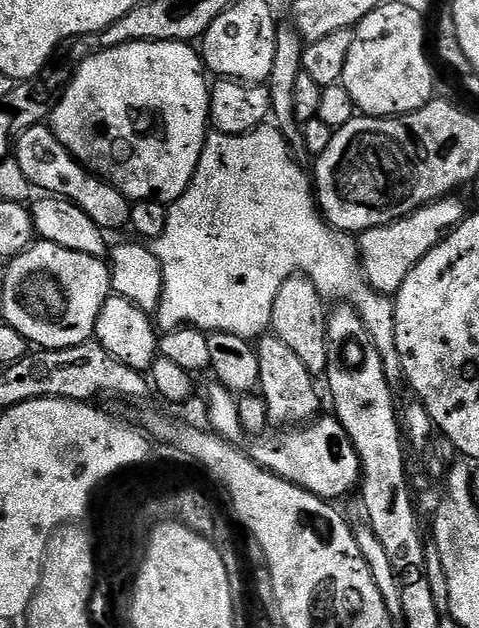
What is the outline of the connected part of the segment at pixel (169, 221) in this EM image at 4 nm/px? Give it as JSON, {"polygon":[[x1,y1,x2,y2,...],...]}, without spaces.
{"polygon":[[271,123,254,129,252,133,242,133,241,135,225,135,224,133,214,131,208,132,207,142,201,151,201,159,197,163,197,171,193,175,189,187,176,201,170,202,167,218,165,219,165,231,161,231,161,235,154,238,153,241,153,250,160,261,161,271,163,272,163,290,161,291,159,308,157,310,157,321,158,317,160,321,158,321,158,324,160,326,163,324,163,329,167,331,177,330,180,327,190,327,200,329,207,335,215,332,227,332,229,335,241,336,246,339,258,339,270,330,271,316,273,315,273,299,277,299,277,291,281,291,281,283,285,283,285,279,290,277,302,275,308,277,314,283,317,291,324,299,339,297,335,299,352,305,357,310,369,331,369,335,373,339,373,343,377,343,377,351,381,351,381,359,387,372,387,380,392,383,398,382,402,378,403,368,401,367,401,359,397,355,395,302,388,294,379,293,368,285,367,278,364,277,361,268,359,246,356,238,351,235,344,235,327,224,317,204,317,198,313,192,313,181,309,176,308,170,306,173,291,156,293,156,293,153,287,141,282,133]]}

